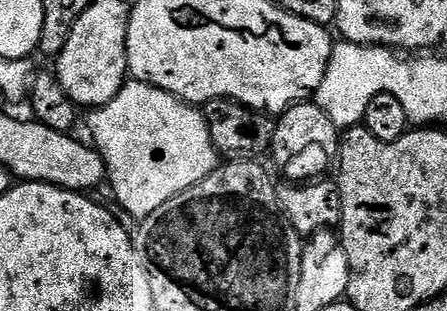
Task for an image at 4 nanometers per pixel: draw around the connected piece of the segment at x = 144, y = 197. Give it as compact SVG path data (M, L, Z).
M127 80L116 99L87 113L90 114L86 117L86 125L94 136L93 148L97 149L106 165L108 185L114 188L114 197L122 204L123 211L134 217L153 218L182 193L201 185L204 178L219 164L220 154L210 142L203 110L181 101L179 97L173 97L168 91L157 89L155 85Z

